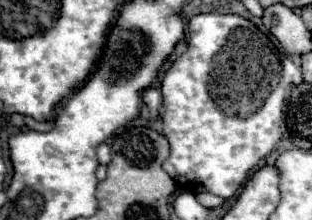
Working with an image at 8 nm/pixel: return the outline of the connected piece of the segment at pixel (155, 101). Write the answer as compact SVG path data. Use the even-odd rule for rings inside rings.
M149 87L142 94L143 102L148 106L150 118L155 120L159 117L162 107L162 94L160 89Z

